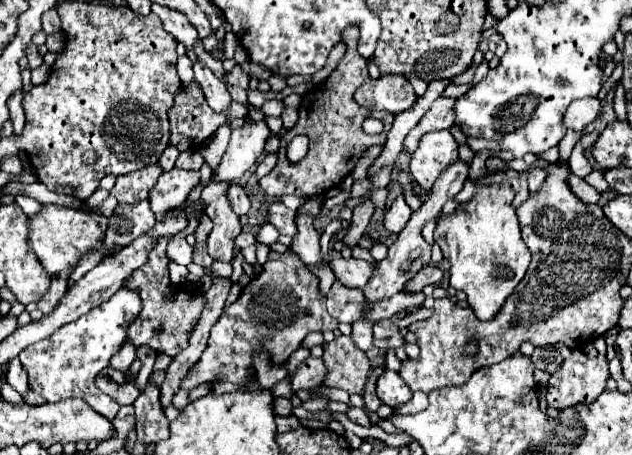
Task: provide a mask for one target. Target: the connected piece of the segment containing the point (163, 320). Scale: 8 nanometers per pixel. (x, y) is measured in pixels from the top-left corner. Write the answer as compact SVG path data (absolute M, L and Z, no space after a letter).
M167 235L159 237L155 247L149 251L147 263L141 265L139 269L135 269L123 281L123 287L137 291L139 297L141 297L141 303L143 303L137 319L127 327L127 339L135 347L149 345L153 351L165 353L169 357L179 355L187 347L189 333L195 327L195 323L197 323L197 319L199 319L199 315L201 315L201 311L205 309L205 303L207 303L207 299L205 299L205 295L201 293L199 287L191 287L191 285L189 287L185 287L185 285L175 287L169 281L165 249L167 249L167 241L172 237Z

